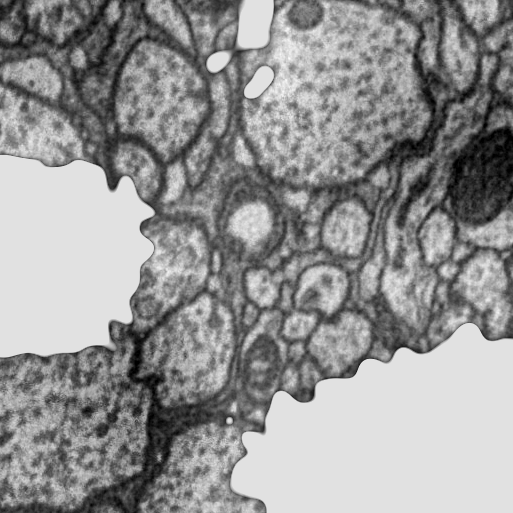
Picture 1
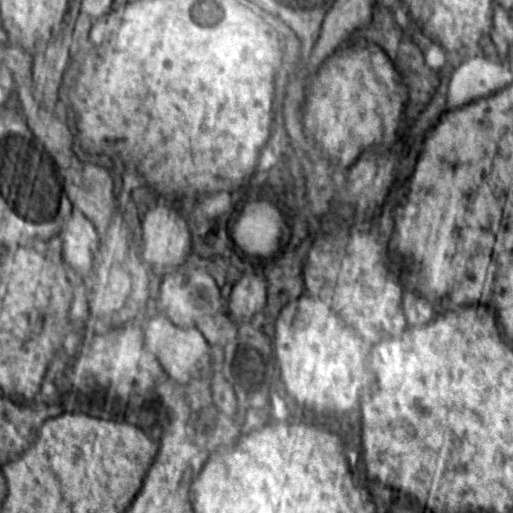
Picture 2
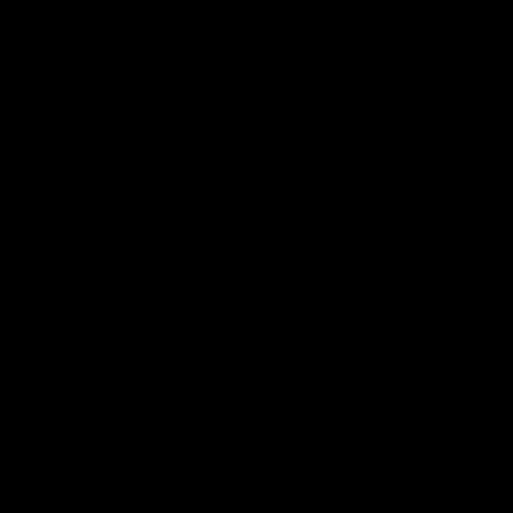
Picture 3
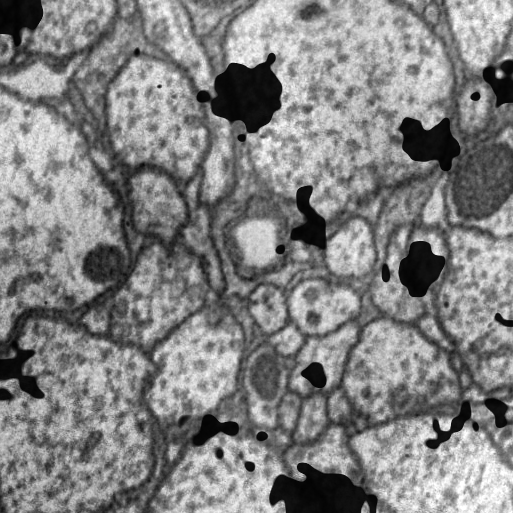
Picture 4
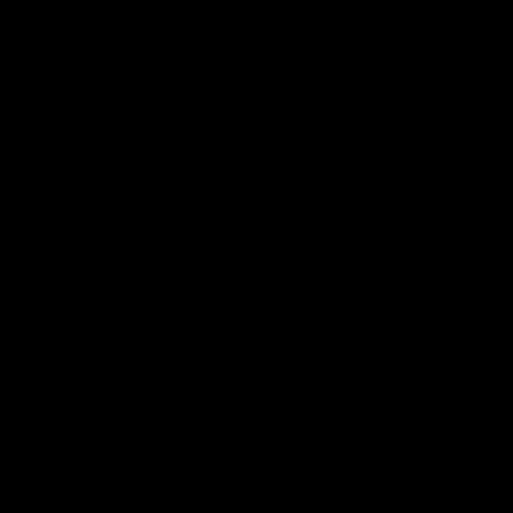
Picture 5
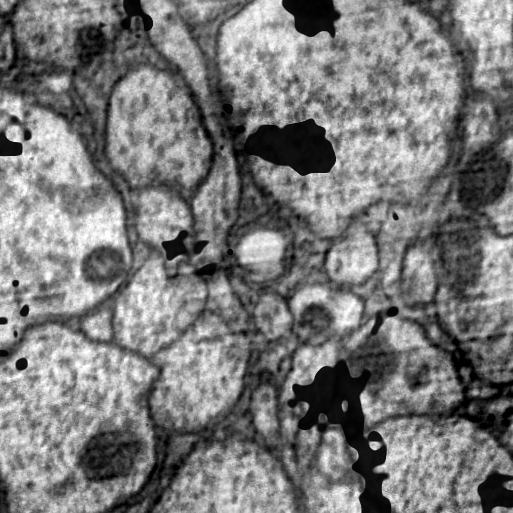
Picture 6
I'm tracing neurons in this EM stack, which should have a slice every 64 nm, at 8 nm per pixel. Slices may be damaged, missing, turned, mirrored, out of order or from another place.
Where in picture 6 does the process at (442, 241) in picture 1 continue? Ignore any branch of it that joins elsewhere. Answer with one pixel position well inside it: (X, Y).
(417, 282)

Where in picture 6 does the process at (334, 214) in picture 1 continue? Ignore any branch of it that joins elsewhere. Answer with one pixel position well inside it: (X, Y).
(353, 260)

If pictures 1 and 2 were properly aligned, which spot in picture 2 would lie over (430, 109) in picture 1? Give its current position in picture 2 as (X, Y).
(82, 109)

